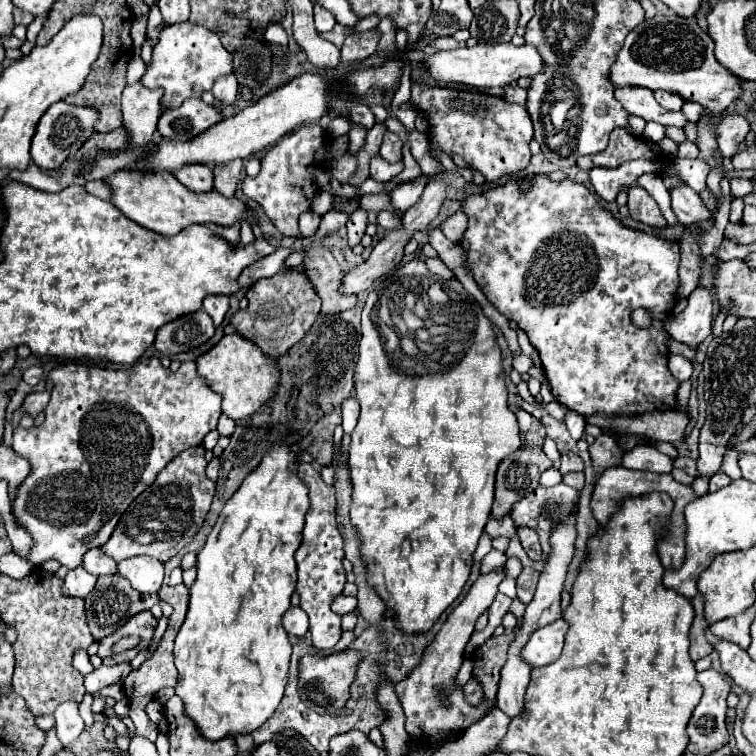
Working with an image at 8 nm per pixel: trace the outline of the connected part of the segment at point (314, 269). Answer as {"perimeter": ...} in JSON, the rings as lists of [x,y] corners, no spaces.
{"perimeter":[[[306,247],[304,249],[304,263],[302,263],[302,271],[306,273],[308,279],[312,279],[312,285],[318,293],[318,297],[322,299],[322,313],[340,313],[346,309],[352,309],[356,305],[356,295],[342,295],[338,291],[338,287],[342,287],[342,269],[336,263],[336,259],[332,257],[332,253],[326,247]]]}

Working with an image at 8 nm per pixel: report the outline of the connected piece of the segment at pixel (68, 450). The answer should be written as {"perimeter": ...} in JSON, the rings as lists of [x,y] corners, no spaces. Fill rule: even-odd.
{"perimeter":[[[150,357],[150,359],[142,359],[140,363],[134,363],[130,367],[120,367],[114,369],[114,365],[96,365],[96,363],[84,363],[84,361],[72,361],[72,363],[58,363],[50,373],[48,379],[54,383],[52,389],[52,399],[46,407],[46,419],[42,425],[34,427],[34,429],[22,429],[20,425],[14,427],[14,451],[22,457],[26,457],[32,465],[32,475],[30,479],[26,479],[20,487],[18,487],[18,495],[14,501],[14,513],[16,517],[24,523],[24,529],[32,535],[34,539],[34,547],[32,553],[28,555],[28,561],[34,565],[42,565],[48,559],[56,559],[58,563],[62,563],[68,569],[76,569],[82,563],[82,557],[86,551],[94,549],[94,547],[102,547],[108,537],[112,535],[120,515],[130,507],[130,503],[148,487],[156,481],[158,473],[184,449],[196,447],[202,443],[202,439],[206,437],[208,431],[216,429],[218,417],[222,413],[220,403],[222,403],[222,395],[218,395],[216,391],[210,391],[208,383],[198,375],[196,371],[196,363],[194,361],[184,361],[180,365],[180,369],[176,373],[172,373],[170,369],[162,367],[160,359]]]}

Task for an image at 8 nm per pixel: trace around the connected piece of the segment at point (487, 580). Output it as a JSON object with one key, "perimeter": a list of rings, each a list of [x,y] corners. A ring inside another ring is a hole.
{"perimeter":[[[504,567],[490,571],[490,573],[482,573],[474,581],[468,595],[462,599],[462,603],[448,615],[448,619],[442,625],[440,633],[436,635],[434,643],[430,645],[430,649],[424,651],[420,665],[414,669],[414,675],[410,675],[408,679],[400,681],[394,687],[398,701],[400,701],[404,715],[406,715],[406,731],[414,741],[424,739],[424,735],[426,737],[434,737],[434,735],[456,737],[462,731],[466,731],[472,723],[482,719],[494,707],[492,703],[486,703],[486,701],[482,701],[478,707],[468,705],[464,701],[462,689],[454,687],[454,681],[456,681],[456,673],[462,665],[464,647],[466,647],[466,643],[474,631],[474,623],[492,605],[496,593],[498,593],[498,585],[504,577],[506,577]]]}

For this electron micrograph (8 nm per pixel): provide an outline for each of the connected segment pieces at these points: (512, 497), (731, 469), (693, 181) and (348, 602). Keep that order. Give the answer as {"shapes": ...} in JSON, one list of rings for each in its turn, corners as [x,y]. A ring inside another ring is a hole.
{"shapes":[[[[512,407],[512,411],[514,411],[514,415],[518,419],[518,425],[520,425],[522,447],[514,455],[508,455],[506,459],[502,459],[502,463],[498,465],[496,489],[494,489],[494,505],[492,505],[492,517],[496,517],[496,519],[500,519],[502,515],[510,513],[516,501],[520,501],[526,493],[534,491],[538,487],[540,473],[552,467],[552,461],[542,451],[542,445],[544,445],[544,439],[546,439],[544,425],[536,417],[532,417],[530,413],[520,409],[520,407]]],[[[728,449],[726,455],[724,455],[722,471],[724,471],[730,479],[740,479],[740,471],[738,471],[738,455],[740,455],[740,451],[736,451],[736,449]]],[[[674,159],[668,165],[696,193],[700,193],[700,191],[706,189],[706,175],[710,171],[710,165],[706,161],[702,161],[702,159]]],[[[338,595],[338,599],[334,599],[332,603],[332,611],[336,615],[346,615],[346,613],[352,613],[356,609],[358,601],[354,597],[346,597],[346,595]]]]}

